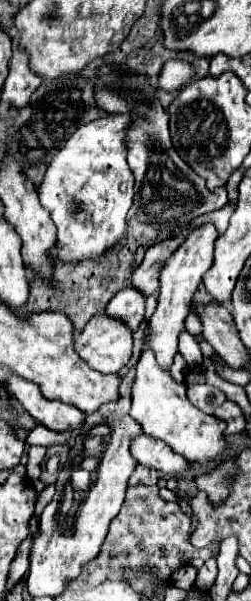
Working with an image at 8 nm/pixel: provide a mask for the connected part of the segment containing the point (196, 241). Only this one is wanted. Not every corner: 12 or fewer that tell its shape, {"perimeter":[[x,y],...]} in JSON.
{"perimeter":[[215,224],[167,258],[145,348],[169,368],[193,292],[213,262]]}

